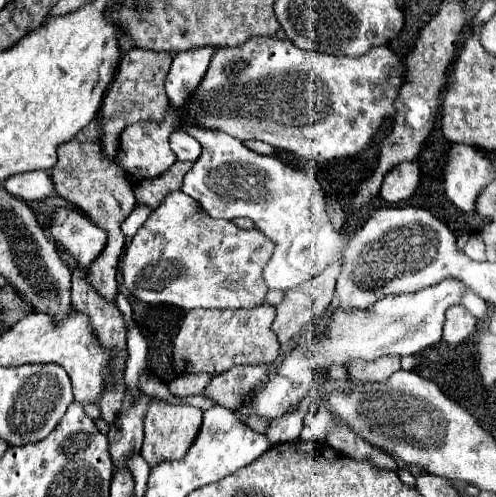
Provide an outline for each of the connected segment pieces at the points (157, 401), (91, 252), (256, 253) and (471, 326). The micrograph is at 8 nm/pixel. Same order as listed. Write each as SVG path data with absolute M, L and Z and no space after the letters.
M150 396L150 406L144 414L144 430L146 430L146 442L142 446L142 458L154 466L158 460L172 460L184 456L192 444L192 440L198 434L198 428L202 424L202 410L194 408L190 404L172 404L168 400L162 400L158 396Z
M58 208L52 218L52 226L48 228L50 236L74 256L76 264L90 266L106 248L106 230L94 226L80 210Z
M178 190L168 194L162 204L150 212L148 220L130 240L130 248L122 260L122 284L132 296L148 304L174 304L182 310L254 308L266 300L268 286L262 274L272 254L274 242L270 242L258 228L242 230L232 220L214 220L196 200Z
M458 304L458 306L450 306L450 310L446 310L444 340L450 346L462 344L474 332L476 332L476 318L464 306Z

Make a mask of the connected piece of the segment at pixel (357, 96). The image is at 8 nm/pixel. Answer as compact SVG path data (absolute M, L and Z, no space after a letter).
M254 36L240 46L222 48L212 56L210 68L190 100L188 114L196 116L196 124L222 130L238 140L254 138L302 158L326 162L358 154L380 132L382 124L394 118L394 102L398 100L404 76L404 60L386 46L374 46L368 54L354 58L308 52L276 36Z

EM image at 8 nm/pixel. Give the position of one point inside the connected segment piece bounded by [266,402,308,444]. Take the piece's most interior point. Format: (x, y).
(289, 427)

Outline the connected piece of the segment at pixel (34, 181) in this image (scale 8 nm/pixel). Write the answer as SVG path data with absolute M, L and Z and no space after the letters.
M34 170L26 174L16 174L4 182L6 192L22 200L44 200L54 194L54 184L46 170Z

